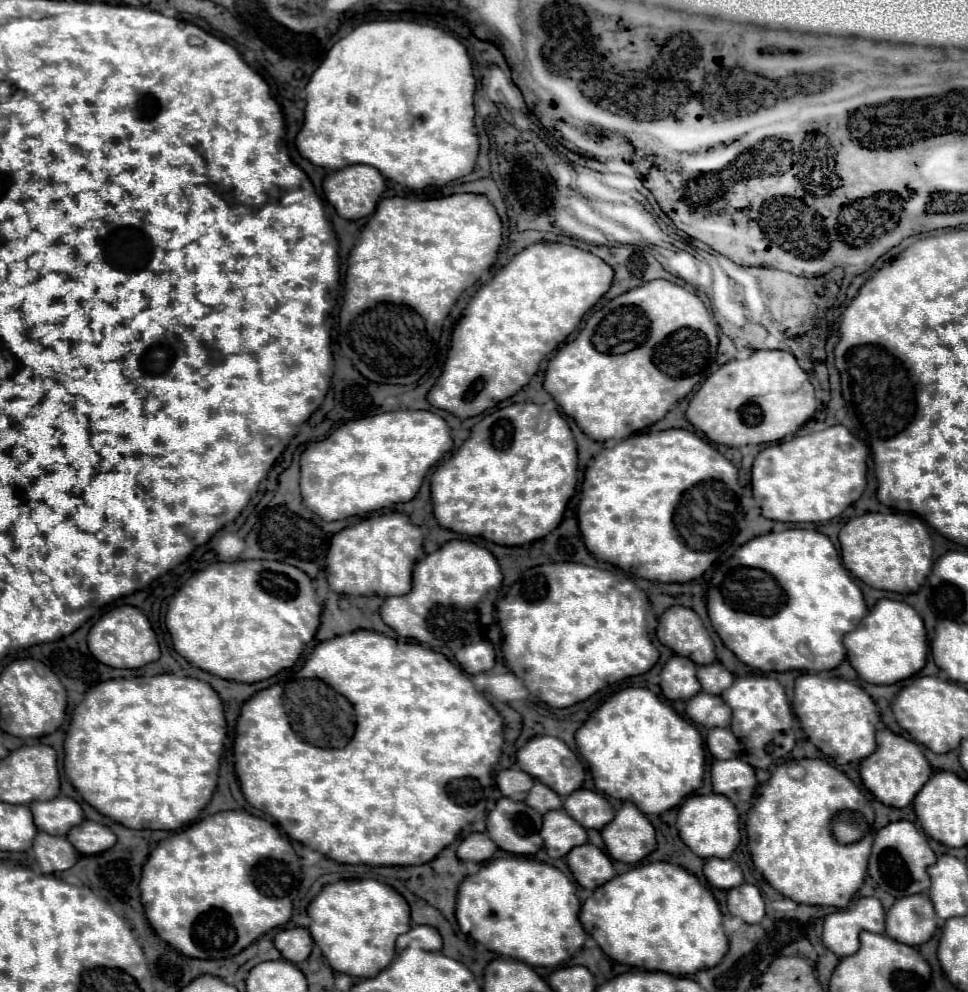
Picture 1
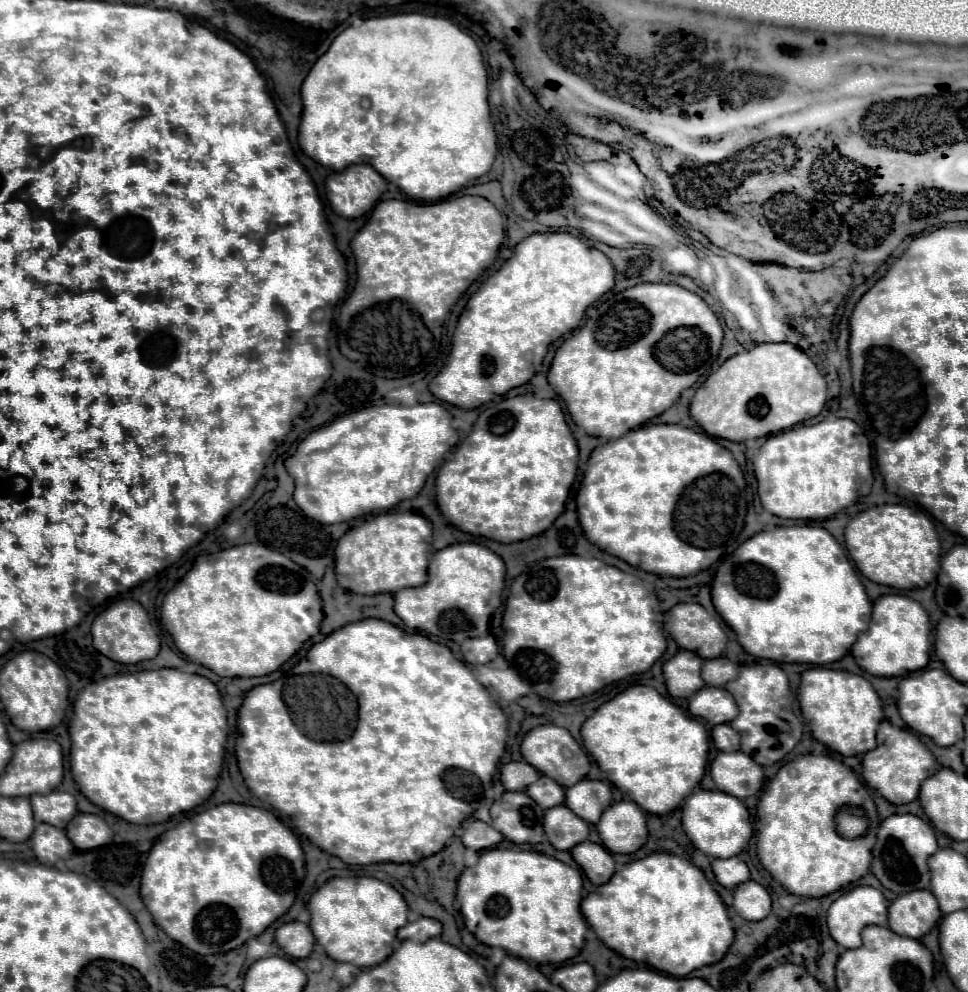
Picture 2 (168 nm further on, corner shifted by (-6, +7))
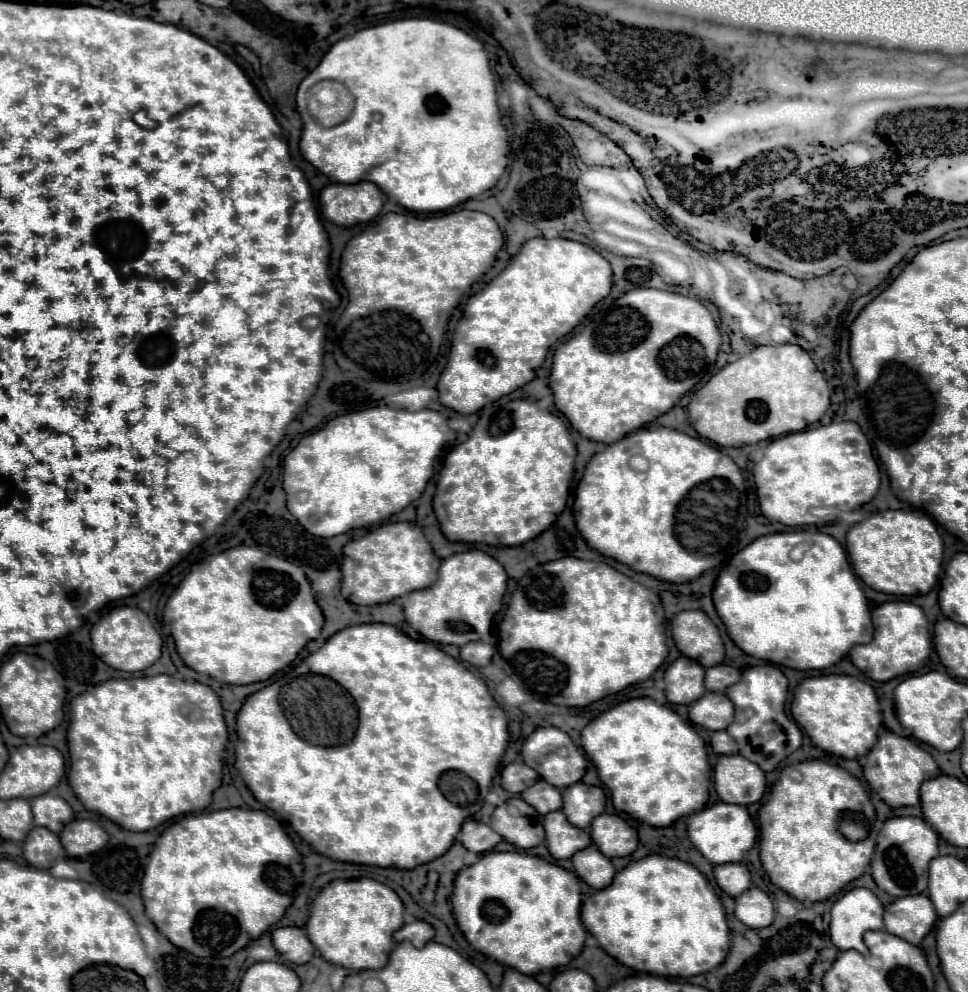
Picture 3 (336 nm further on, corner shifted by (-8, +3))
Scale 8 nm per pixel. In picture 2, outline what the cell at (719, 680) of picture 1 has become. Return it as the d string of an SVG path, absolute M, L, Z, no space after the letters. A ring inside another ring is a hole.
M715 657L703 663L703 679L711 687L723 687L739 673L739 665L731 663L727 657Z

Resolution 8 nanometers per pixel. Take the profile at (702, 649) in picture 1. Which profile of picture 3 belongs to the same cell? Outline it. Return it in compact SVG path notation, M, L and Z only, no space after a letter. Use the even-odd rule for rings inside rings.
M681 611L671 621L671 633L677 649L701 663L703 667L713 667L723 663L725 647L719 629L703 611Z

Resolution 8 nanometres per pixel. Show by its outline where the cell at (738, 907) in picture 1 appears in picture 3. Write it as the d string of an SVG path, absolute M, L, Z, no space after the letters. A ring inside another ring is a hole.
M751 887L743 895L739 895L735 905L735 917L751 929L763 929L773 923L773 903L771 899L757 887Z

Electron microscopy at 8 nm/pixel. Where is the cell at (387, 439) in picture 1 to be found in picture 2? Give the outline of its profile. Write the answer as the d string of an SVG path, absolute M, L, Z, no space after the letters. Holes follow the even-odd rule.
M439 403L405 405L381 405L352 411L333 423L309 433L297 447L297 453L285 461L287 471L295 479L295 503L299 509L319 523L341 523L363 513L381 511L397 505L403 499L411 499L419 493L425 479L445 459L459 435L451 427L451 413Z

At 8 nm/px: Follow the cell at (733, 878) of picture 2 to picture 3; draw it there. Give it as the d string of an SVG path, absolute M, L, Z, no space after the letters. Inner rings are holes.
M725 863L721 867L715 867L715 879L717 885L731 897L739 897L751 887L749 869L741 863Z

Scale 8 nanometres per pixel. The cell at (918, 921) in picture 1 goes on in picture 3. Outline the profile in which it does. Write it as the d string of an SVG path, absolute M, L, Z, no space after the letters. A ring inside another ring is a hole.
M907 895L885 907L885 929L913 945L919 945L937 921L927 895Z

